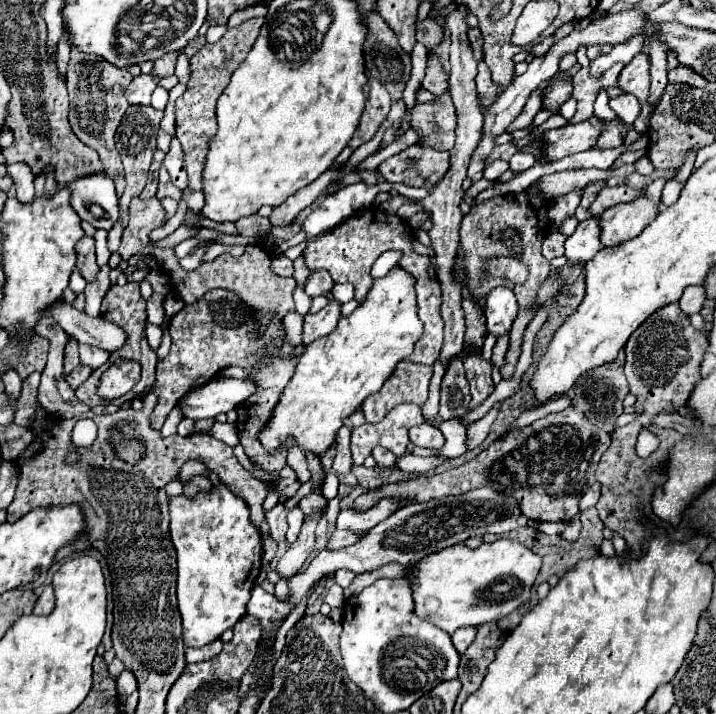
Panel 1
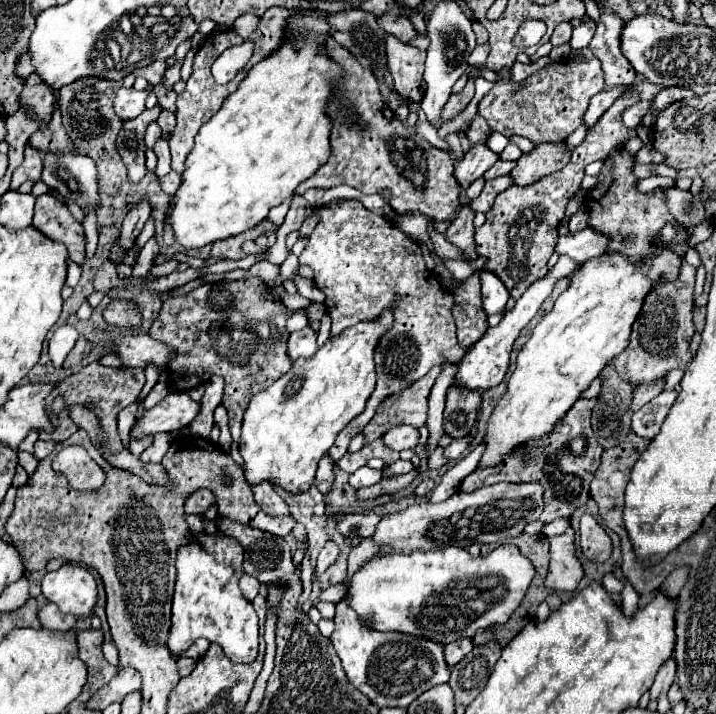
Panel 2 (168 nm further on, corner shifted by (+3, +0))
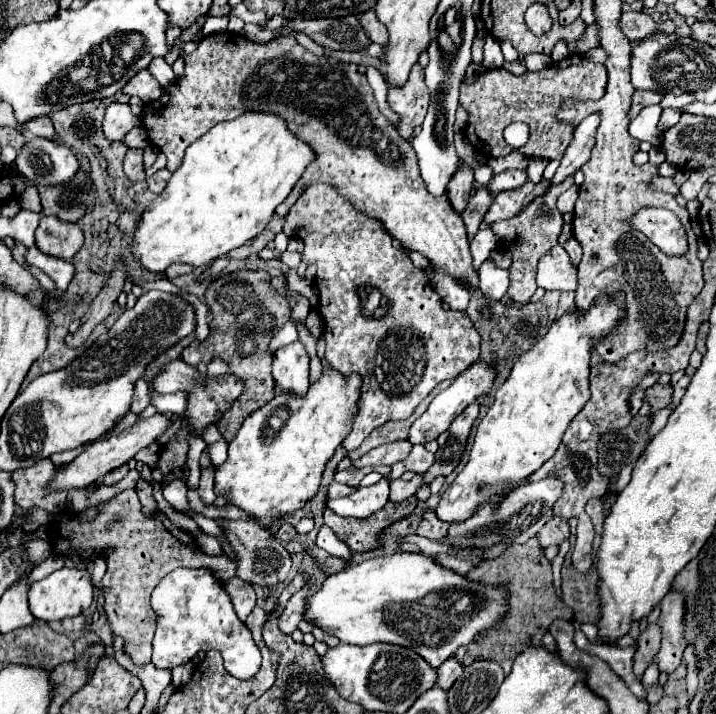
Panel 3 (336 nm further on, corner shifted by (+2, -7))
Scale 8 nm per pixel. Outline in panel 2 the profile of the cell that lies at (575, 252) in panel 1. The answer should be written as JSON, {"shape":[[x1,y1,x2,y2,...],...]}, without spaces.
{"shape":[[560,257,558,263,546,273,546,277,534,281,534,283,528,287,528,291,516,301,514,309,508,311,508,313,502,317,502,321,498,323,498,327,494,327,494,329,490,327,490,329,484,333,484,337,482,337,476,345,472,345,472,349,464,355,464,359,462,359,460,365,458,365,458,373,456,373,454,383,458,383,458,385,464,387,464,389,482,389,482,391,484,391,484,389,490,389,490,387,496,387,496,385,504,379,504,375,506,375,506,371,508,371,510,353,512,353,512,345,514,345,516,337,518,337,520,331,530,323,530,319,538,313,540,305,550,297,550,293,552,293,556,281,562,279,562,277,568,277,568,275,576,269,576,265,578,265,578,263,572,261,570,257]]}

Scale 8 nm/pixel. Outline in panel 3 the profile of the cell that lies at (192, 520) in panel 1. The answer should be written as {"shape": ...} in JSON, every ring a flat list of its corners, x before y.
{"shape":[[205,568,169,572,151,594,151,608,157,614,157,632,153,640,153,666,173,670,187,664,201,650,219,650,225,668,231,676,249,680,261,666,261,652,255,646,251,632,233,612,229,594,223,592,221,582]]}

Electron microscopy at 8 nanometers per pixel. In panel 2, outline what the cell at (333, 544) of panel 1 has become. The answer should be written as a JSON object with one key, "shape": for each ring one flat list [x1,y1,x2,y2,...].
{"shape":[[326,541,326,545,324,545,324,549,320,551,320,555,318,555,318,563,316,563,316,569,318,569,318,575,320,573,324,573,334,561,336,561,336,557,338,557,338,553,340,553,340,549,338,549,338,545,334,543,334,541]]}

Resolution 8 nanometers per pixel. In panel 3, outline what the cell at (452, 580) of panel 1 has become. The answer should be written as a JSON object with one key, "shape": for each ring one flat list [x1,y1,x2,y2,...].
{"shape":[[395,552,391,556,377,556,363,560,361,564,351,564,345,570,329,576,321,588,307,598,303,618,313,626,323,628,327,634,339,638,345,644,371,644,371,642,389,642,411,648,421,658,427,660,431,668,441,666,459,646,469,644,481,630,489,628,493,620,505,616,505,590,489,588,483,584,473,584,461,574,451,572,433,558,425,554]]}

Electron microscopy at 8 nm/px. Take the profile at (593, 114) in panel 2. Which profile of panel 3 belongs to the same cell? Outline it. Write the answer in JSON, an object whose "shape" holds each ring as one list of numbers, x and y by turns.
{"shape":[[589,114,583,122,581,128,577,128,573,142,569,144,565,156,561,158,561,164,555,172,555,176,551,178,549,186,557,186,561,184,565,178,573,176,587,160,589,160,589,152,593,146,593,132,597,130,597,114]]}

